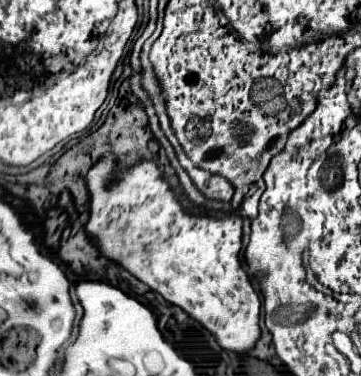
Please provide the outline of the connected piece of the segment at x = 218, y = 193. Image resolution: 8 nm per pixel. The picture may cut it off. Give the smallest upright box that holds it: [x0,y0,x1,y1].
[175,143,235,201]

